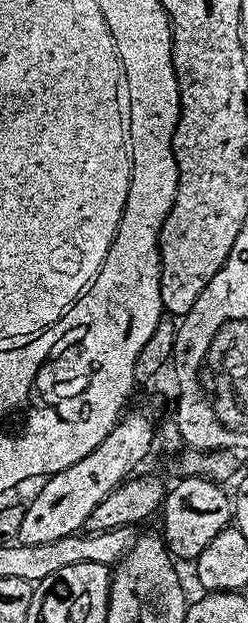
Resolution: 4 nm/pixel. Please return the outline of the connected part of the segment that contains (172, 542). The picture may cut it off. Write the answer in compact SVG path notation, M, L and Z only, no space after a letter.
M183 477L182 482L171 485L162 504L160 533L166 539L166 549L175 559L193 560L208 548L216 534L225 530L232 522L232 498L225 485L212 482L209 478Z

